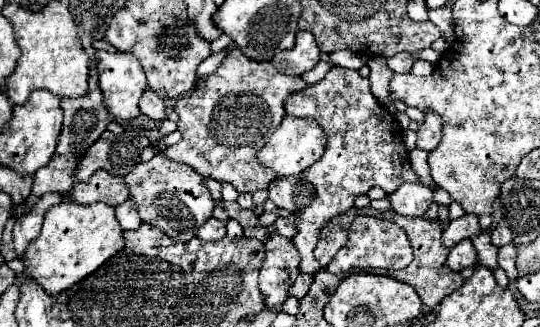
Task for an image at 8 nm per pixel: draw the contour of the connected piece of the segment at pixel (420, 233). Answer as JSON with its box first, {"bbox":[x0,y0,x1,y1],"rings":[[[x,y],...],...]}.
{"bbox":[366,208,464,310],"rings":[[[366,208],[366,214],[378,216],[378,218],[390,218],[390,220],[394,220],[400,228],[406,230],[406,234],[408,234],[408,238],[410,238],[410,242],[412,242],[412,248],[414,248],[414,260],[412,260],[404,270],[392,272],[392,276],[394,276],[396,280],[400,280],[400,282],[410,284],[410,286],[418,292],[420,300],[422,300],[430,310],[434,310],[434,308],[442,302],[444,296],[452,294],[454,290],[458,290],[458,288],[464,284],[462,276],[460,276],[458,272],[450,270],[448,264],[446,264],[446,258],[448,258],[448,252],[450,252],[450,250],[444,248],[442,242],[440,242],[442,230],[438,228],[438,220],[430,220],[430,218],[426,218],[426,216],[404,218],[404,216],[398,216],[396,212],[384,212],[384,214],[380,214],[380,212],[372,210],[372,208]]]}

